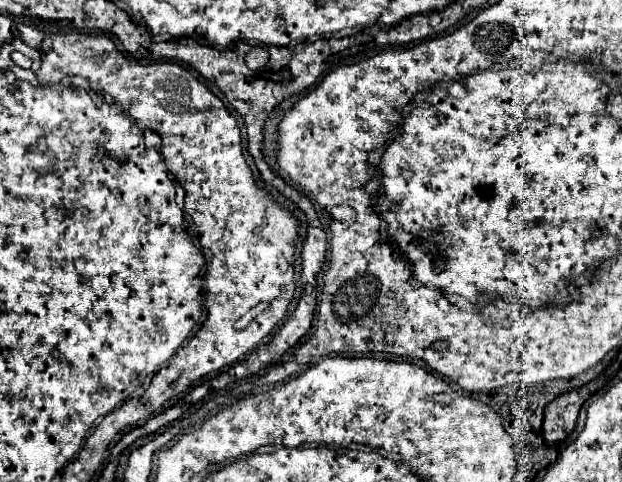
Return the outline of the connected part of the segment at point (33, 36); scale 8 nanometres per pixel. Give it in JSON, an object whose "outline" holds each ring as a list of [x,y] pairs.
{"outline":[[[18,23],[16,27],[19,31],[19,37],[24,44],[34,49],[41,49],[41,41],[45,36],[43,31],[24,23]]]}

